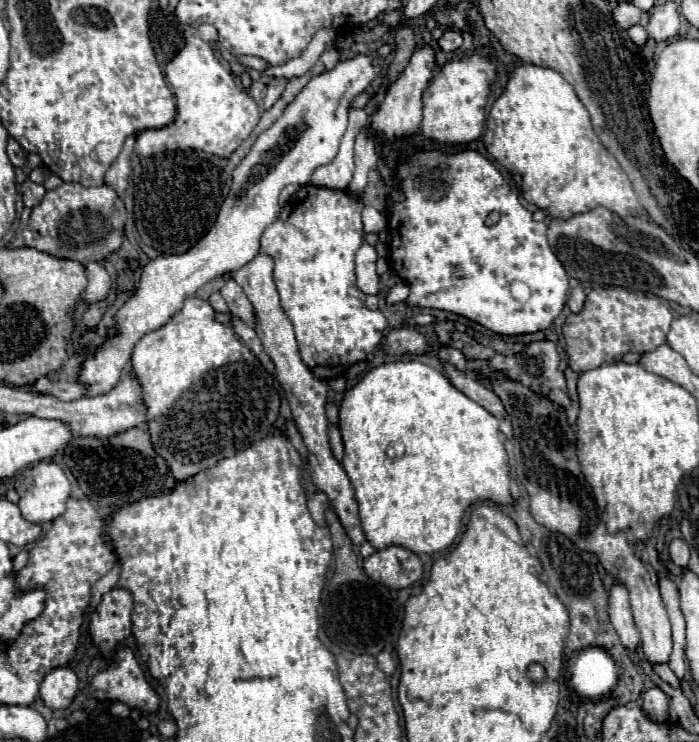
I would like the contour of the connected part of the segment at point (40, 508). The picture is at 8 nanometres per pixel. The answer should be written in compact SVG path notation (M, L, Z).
M44 460L44 462L38 462L38 464L18 472L14 476L14 490L20 496L18 508L24 516L24 520L34 522L34 524L44 524L44 522L52 522L66 510L66 500L70 496L70 482L60 466Z

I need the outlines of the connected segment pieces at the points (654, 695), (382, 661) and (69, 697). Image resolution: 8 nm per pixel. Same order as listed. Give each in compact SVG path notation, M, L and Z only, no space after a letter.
M652 686L642 694L642 710L652 722L666 722L668 720L668 696L658 688Z
M380 652L380 654L376 656L376 660L378 660L380 670L384 670L384 674L390 676L390 674L396 670L396 664L394 664L394 660L392 660L392 656L390 656L388 652Z
M70 666L54 668L40 684L40 698L48 708L68 708L78 692L78 676Z

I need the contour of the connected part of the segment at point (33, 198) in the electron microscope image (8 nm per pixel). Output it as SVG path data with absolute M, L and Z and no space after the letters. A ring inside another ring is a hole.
M26 180L22 184L22 198L24 198L24 206L28 208L34 208L44 194L46 194L46 188L42 184L34 184L32 180Z

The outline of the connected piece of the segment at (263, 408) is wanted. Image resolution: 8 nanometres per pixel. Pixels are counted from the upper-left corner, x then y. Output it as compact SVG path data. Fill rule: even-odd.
M186 298L184 306L170 318L168 324L164 324L162 328L152 330L146 336L142 336L140 342L134 346L134 352L132 352L132 358L130 358L130 376L134 380L138 380L140 388L142 388L142 404L146 406L146 428L148 428L148 434L152 438L154 450L156 450L156 454L160 454L160 458L164 458L168 462L168 474L176 482L182 482L182 480L194 476L196 472L200 472L200 468L214 466L220 458L234 456L236 454L236 436L238 436L240 426L242 426L242 450L248 448L256 440L256 436L258 436L258 440L262 440L264 436L274 432L274 420L278 418L280 396L278 396L278 392L276 392L276 388L272 384L272 376L264 370L264 366L258 362L258 358L236 338L236 334L234 334L234 330L230 326L218 324L214 320L214 310L212 310L212 306L206 300Z

